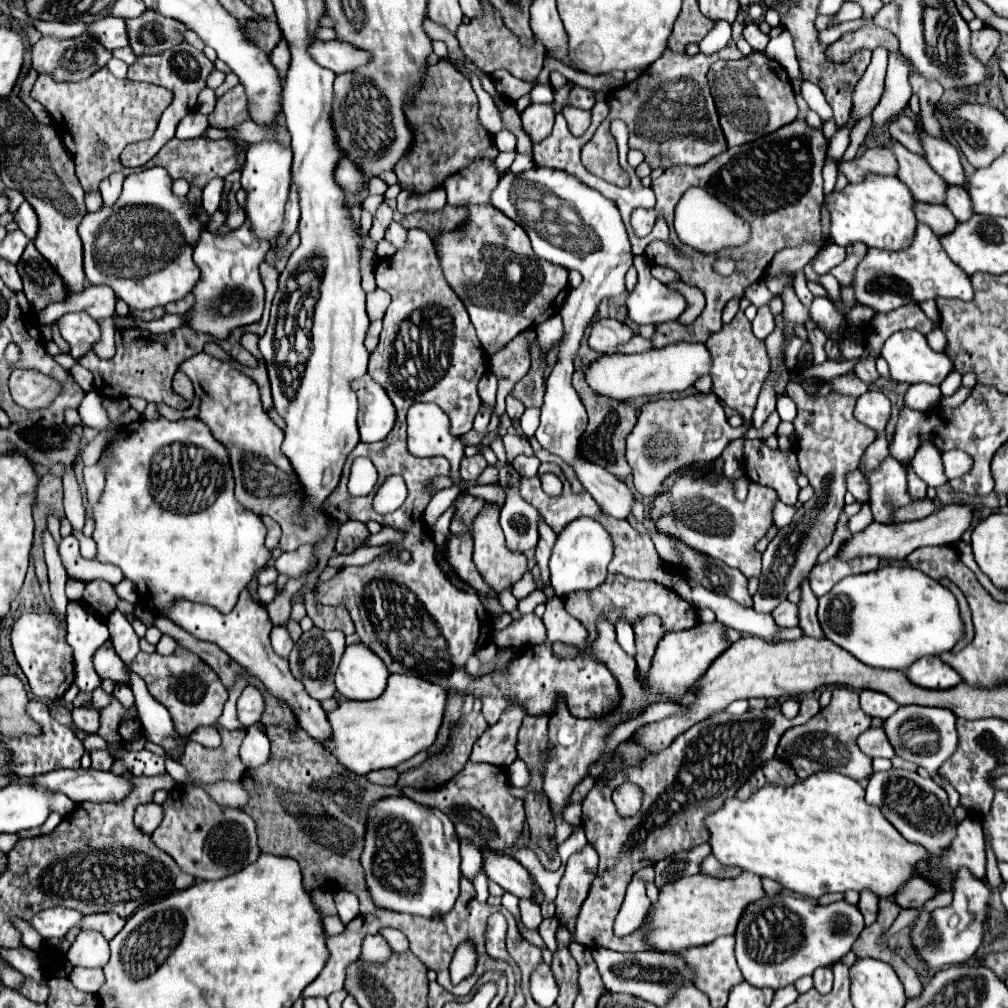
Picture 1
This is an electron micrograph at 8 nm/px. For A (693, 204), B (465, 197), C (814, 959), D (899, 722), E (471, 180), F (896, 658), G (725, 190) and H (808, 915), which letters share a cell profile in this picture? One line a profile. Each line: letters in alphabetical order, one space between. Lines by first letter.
A
B E
C H
D
F
G

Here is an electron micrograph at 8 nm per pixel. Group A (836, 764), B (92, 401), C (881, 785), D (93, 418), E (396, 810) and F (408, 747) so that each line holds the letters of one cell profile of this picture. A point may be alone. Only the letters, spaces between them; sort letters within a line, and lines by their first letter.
A
B D
C
E
F

